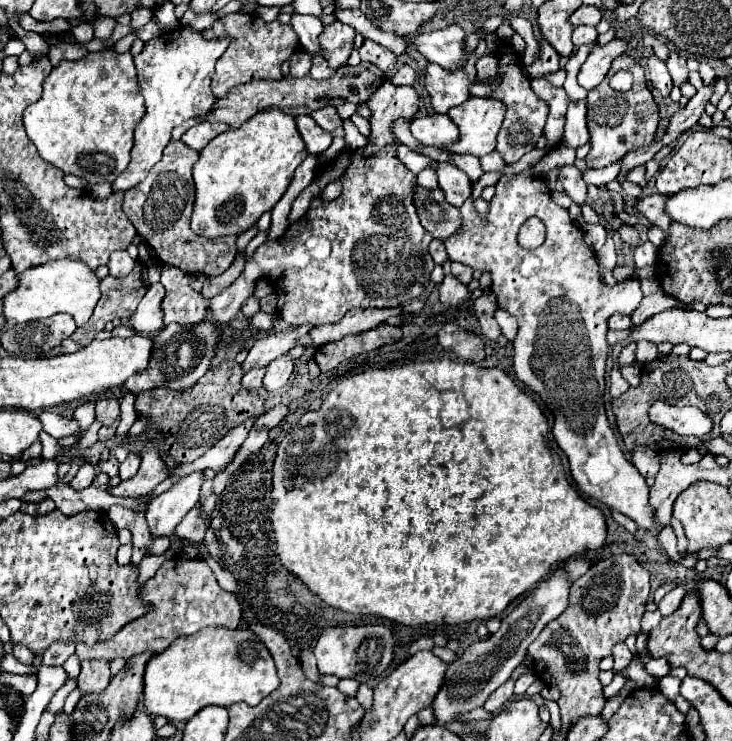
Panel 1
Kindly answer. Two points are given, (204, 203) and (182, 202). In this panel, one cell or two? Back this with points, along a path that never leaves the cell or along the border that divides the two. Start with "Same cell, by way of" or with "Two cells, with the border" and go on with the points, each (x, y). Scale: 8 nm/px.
Two cells, with the border (199, 152), (199, 159), (193, 166), (195, 199), (191, 214), (191, 230), (196, 235), (206, 237), (206, 239), (237, 236)

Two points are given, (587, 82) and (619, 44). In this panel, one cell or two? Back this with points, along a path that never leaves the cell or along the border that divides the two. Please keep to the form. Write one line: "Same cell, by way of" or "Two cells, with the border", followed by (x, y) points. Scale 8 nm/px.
Same cell, by way of (596, 58)

